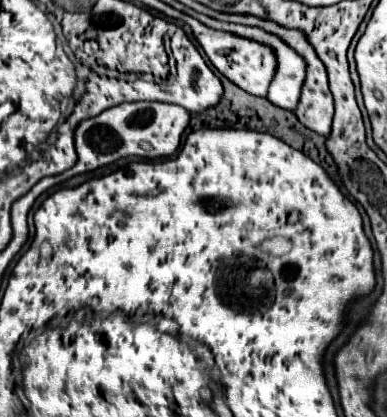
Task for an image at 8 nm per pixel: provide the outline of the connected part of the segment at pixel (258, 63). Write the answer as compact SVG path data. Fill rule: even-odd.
M199 24L199 28L191 28L191 30L193 30L195 40L201 44L207 58L211 60L211 64L225 78L229 78L235 86L239 86L247 94L253 94L253 96L267 94L267 86L269 86L269 82L271 82L271 78L275 74L275 68L277 68L277 60L275 60L273 52L267 46L263 46L259 42L253 42L253 40L239 38L235 34L227 34L227 32L207 28L203 24Z

